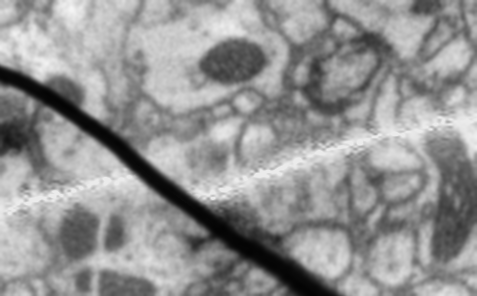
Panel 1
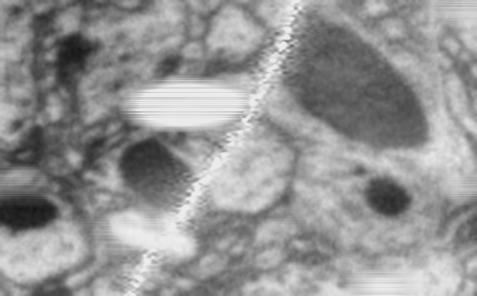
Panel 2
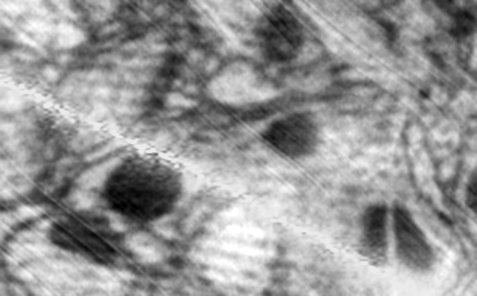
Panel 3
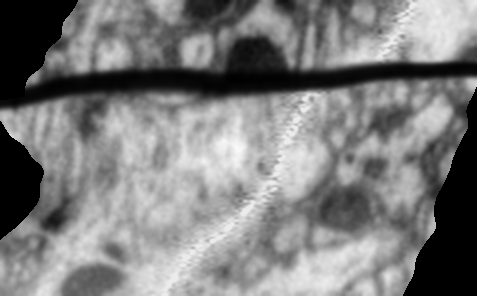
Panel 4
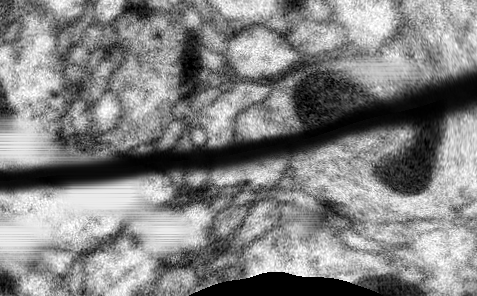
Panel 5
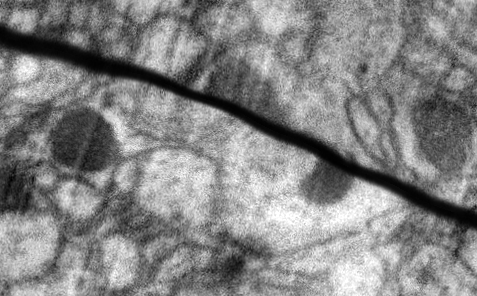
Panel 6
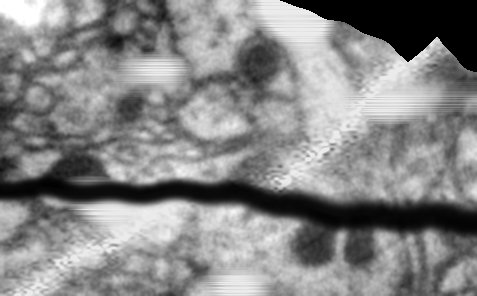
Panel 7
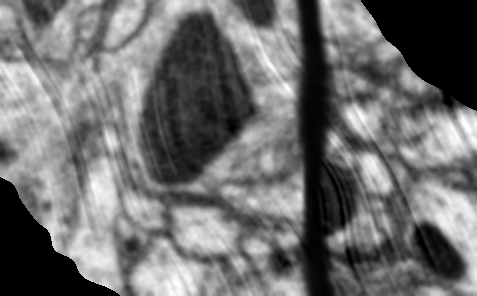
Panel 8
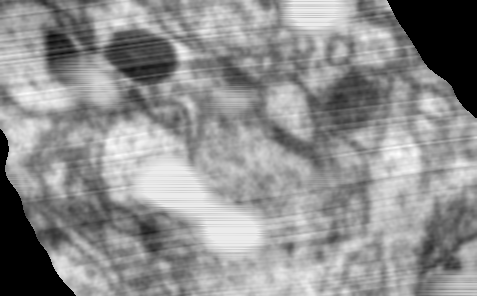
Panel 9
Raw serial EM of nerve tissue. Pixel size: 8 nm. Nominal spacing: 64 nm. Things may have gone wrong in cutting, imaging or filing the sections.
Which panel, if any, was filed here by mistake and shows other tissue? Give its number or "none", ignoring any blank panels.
1

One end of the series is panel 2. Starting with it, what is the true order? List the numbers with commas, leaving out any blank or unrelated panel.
2, 8, 5, 6, 7, 3, 4, 9

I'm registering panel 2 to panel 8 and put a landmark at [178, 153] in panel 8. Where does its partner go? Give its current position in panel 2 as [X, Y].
[310, 55]

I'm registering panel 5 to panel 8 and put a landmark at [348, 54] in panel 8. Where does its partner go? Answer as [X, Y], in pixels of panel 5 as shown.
[247, 240]

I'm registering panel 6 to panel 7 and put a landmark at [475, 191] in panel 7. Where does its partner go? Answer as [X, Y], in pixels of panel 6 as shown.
[436, 47]

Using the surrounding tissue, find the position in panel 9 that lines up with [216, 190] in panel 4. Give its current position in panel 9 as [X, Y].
[262, 176]

